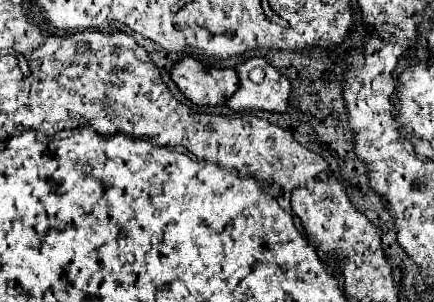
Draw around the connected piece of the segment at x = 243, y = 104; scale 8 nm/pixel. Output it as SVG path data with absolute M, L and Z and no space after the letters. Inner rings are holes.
M252 57L244 61L236 71L240 77L240 87L226 101L226 105L232 111L236 113L250 109L272 111L272 113L288 111L288 99L292 87L286 75L278 73L262 57Z

